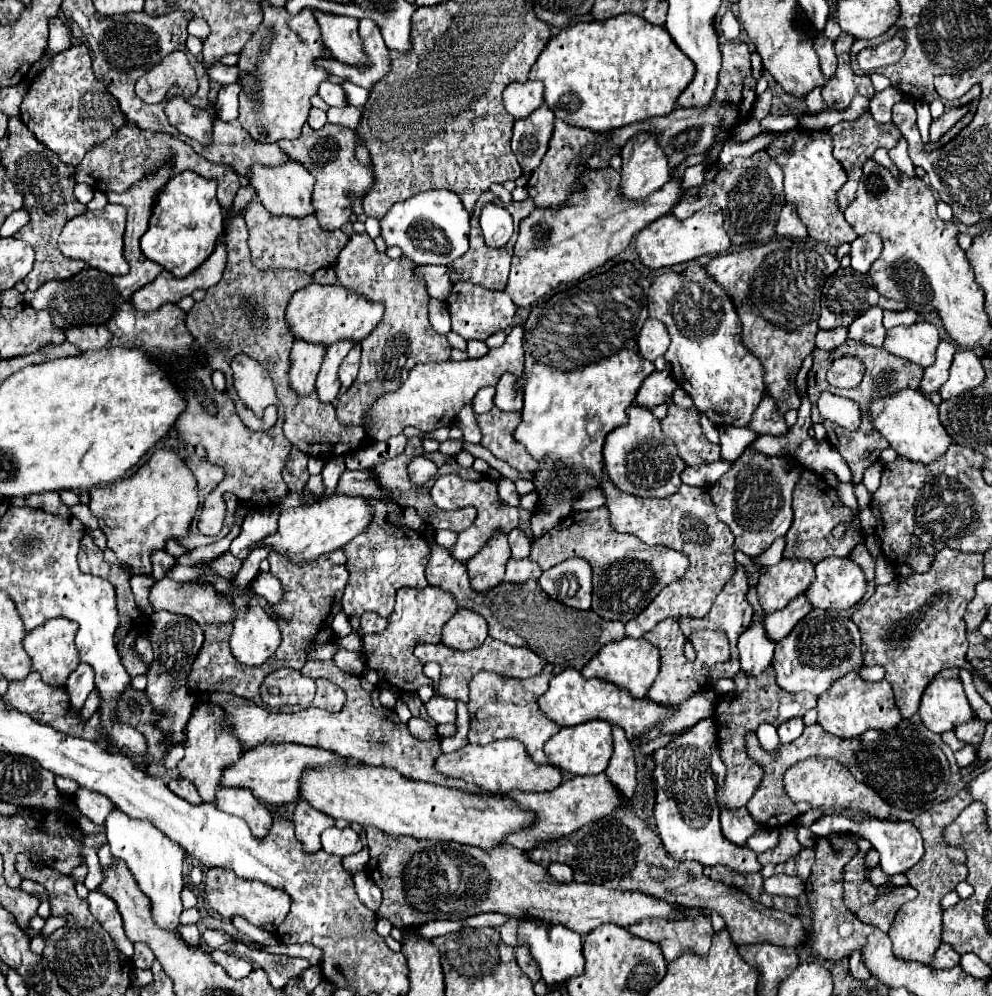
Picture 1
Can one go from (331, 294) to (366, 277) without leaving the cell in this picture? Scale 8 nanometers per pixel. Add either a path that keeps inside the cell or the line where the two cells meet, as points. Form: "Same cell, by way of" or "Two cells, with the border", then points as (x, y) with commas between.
Two cells, with the border (338, 282), (348, 290), (353, 290), (355, 293), (366, 296), (366, 300), (384, 304), (383, 318), (365, 339)

